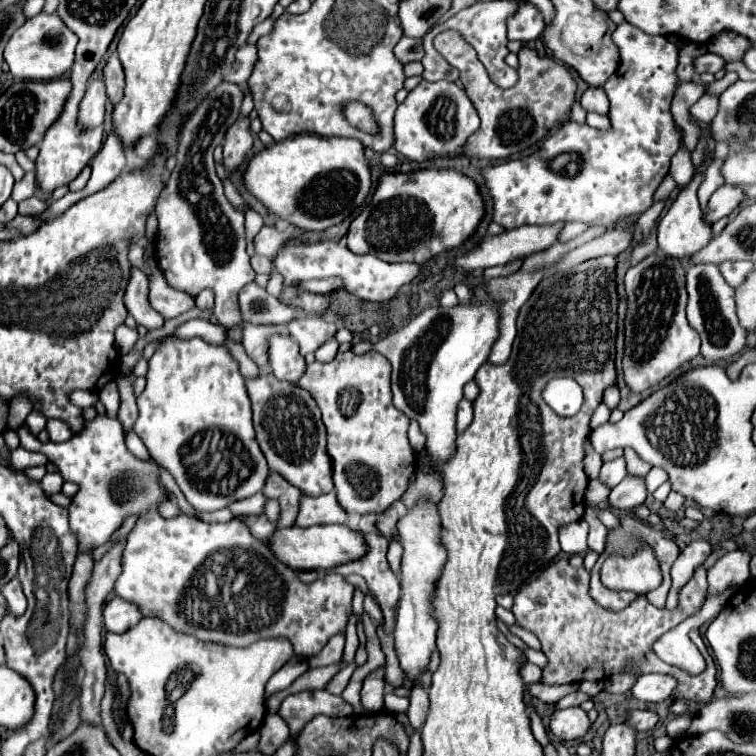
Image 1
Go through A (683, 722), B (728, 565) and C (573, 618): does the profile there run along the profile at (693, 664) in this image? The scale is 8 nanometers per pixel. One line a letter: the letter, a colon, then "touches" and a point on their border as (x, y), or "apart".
A: apart
B: touches (721, 592)
C: touches (690, 640)

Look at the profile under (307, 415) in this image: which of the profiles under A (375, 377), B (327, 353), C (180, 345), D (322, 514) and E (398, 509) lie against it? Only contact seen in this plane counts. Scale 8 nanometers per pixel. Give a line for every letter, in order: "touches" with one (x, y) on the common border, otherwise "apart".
A: touches (325, 430)
B: apart
C: touches (253, 427)
D: touches (318, 495)
E: apart

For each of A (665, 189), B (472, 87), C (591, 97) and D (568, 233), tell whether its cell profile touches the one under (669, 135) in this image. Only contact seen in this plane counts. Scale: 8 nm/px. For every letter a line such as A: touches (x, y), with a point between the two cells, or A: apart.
A: touches (658, 186)
B: touches (553, 130)
C: touches (607, 99)
D: touches (578, 221)

